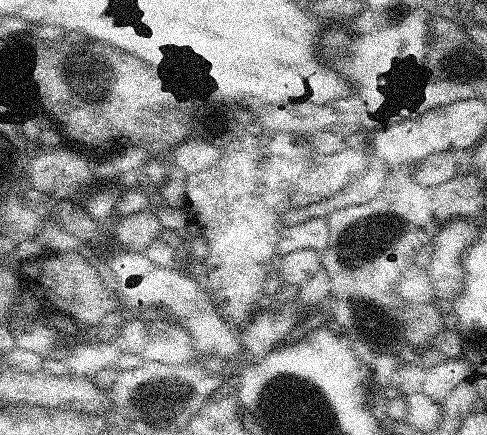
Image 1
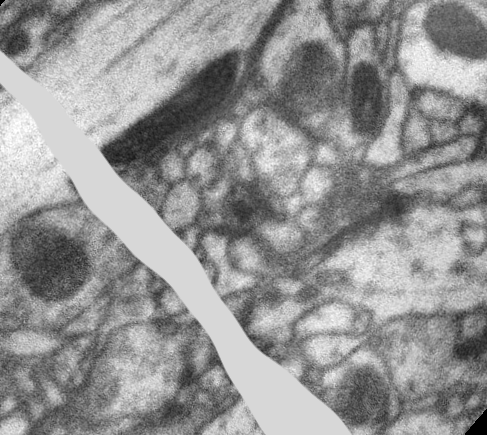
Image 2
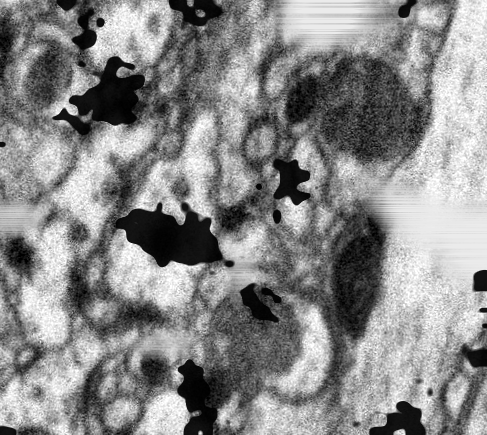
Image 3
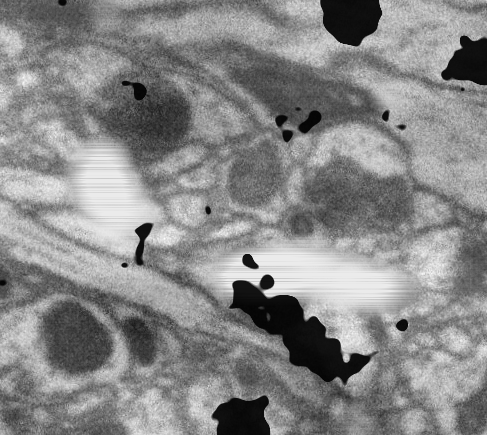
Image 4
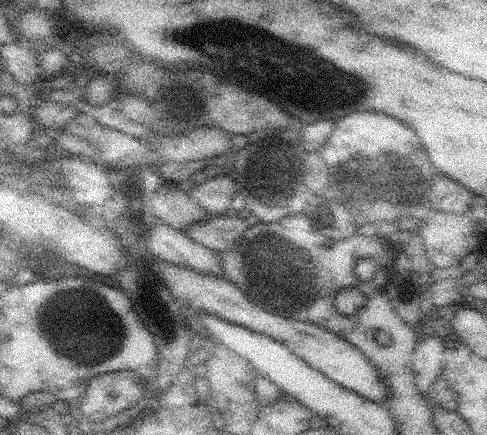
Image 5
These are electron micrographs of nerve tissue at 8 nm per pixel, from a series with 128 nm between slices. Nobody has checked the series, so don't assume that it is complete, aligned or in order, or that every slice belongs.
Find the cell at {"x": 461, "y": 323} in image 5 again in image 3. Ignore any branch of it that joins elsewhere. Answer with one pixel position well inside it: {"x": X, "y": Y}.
{"x": 121, "y": 414}

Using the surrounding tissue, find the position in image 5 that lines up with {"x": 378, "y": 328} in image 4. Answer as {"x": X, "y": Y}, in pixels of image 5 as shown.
{"x": 400, "y": 317}

